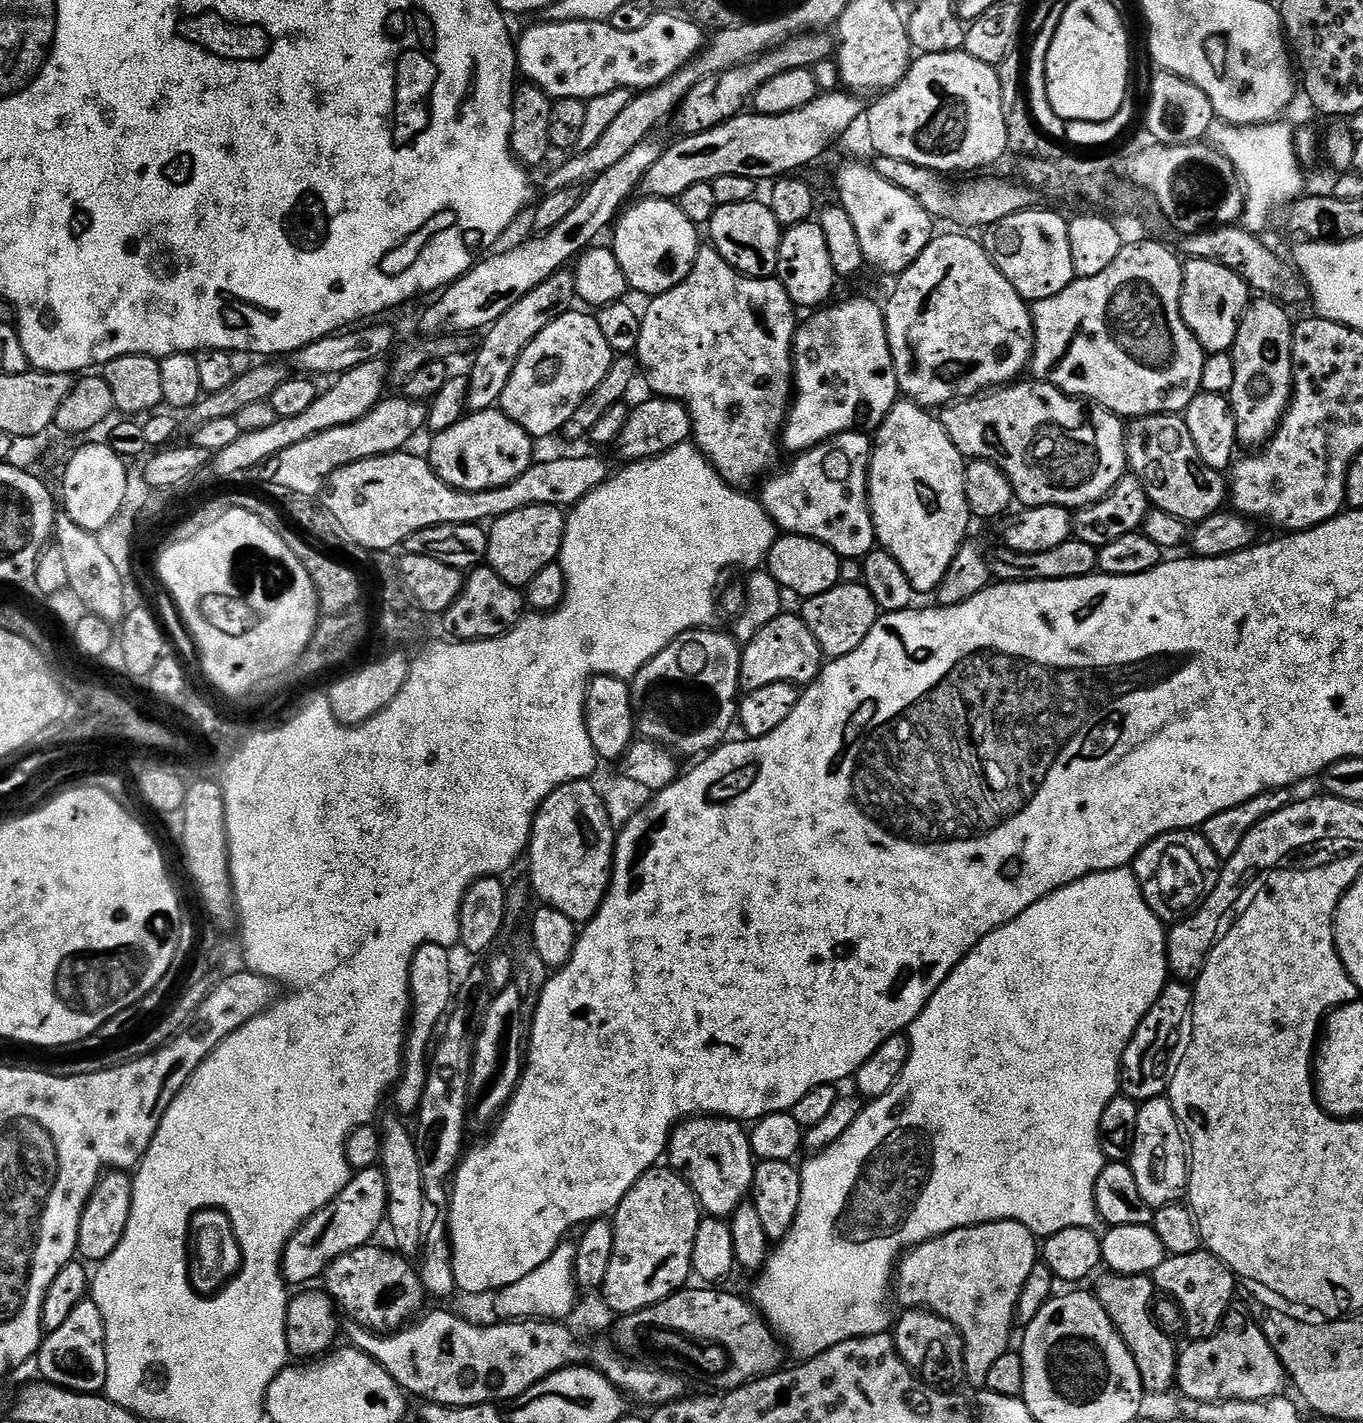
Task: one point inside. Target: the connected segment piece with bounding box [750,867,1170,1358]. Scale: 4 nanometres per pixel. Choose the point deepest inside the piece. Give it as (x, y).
(995, 1116)

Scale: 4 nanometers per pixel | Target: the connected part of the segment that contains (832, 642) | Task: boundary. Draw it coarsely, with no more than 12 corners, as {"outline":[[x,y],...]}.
{"outline":[[841,582],[798,609],[821,653],[862,646],[882,615],[863,582]]}

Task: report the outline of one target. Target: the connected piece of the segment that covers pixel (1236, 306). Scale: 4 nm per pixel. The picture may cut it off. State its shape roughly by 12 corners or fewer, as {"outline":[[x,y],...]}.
{"outline":[[1183,261],[1180,313],[1205,353],[1228,352],[1250,303],[1218,262]]}

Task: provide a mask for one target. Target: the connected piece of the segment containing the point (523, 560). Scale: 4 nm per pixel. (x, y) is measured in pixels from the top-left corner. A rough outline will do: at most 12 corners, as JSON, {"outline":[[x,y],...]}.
{"outline":[[539,504],[491,521],[487,567],[526,586],[557,563],[566,516]]}

